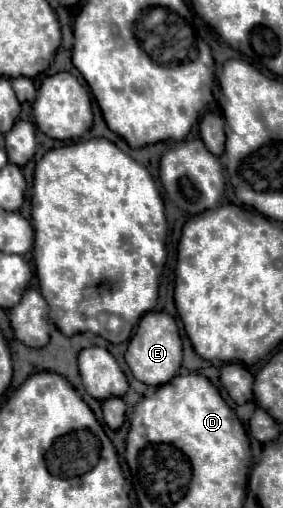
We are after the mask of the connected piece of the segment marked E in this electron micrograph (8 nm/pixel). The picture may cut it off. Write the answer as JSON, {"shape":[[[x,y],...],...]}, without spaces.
{"shape":[[[146,312],[138,324],[136,334],[128,344],[126,362],[132,374],[148,386],[160,386],[166,384],[170,378],[174,378],[182,364],[182,340],[178,332],[176,342],[176,320],[166,312]]]}

